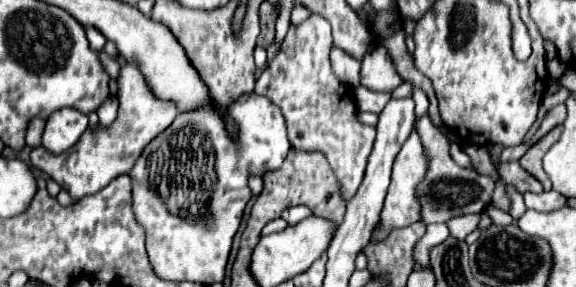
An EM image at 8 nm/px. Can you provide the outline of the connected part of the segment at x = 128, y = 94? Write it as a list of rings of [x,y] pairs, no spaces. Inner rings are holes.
[[[124,65],[120,69],[118,77],[118,117],[110,127],[88,127],[76,147],[70,147],[66,153],[54,155],[44,147],[36,147],[30,153],[30,161],[36,169],[44,171],[52,179],[60,179],[66,173],[66,181],[58,181],[66,191],[70,193],[72,199],[80,199],[86,195],[94,195],[100,189],[104,189],[114,177],[130,173],[138,157],[142,155],[144,147],[156,139],[164,129],[168,129],[178,115],[176,107],[172,103],[164,103],[152,95],[148,85],[144,83],[144,77],[136,67]]]

